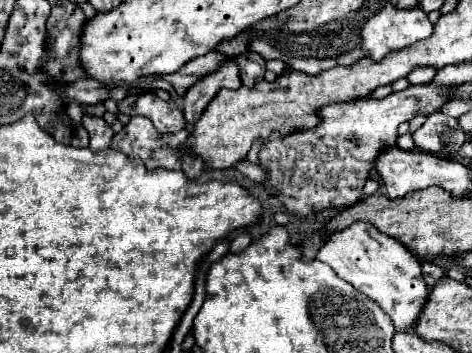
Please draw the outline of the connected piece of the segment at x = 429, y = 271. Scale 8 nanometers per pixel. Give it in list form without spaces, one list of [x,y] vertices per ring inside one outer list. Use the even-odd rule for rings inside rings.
[[[422,262],[422,272],[424,272],[424,280],[428,286],[438,284],[438,280],[444,276],[444,270],[436,264],[430,264],[430,262]]]

